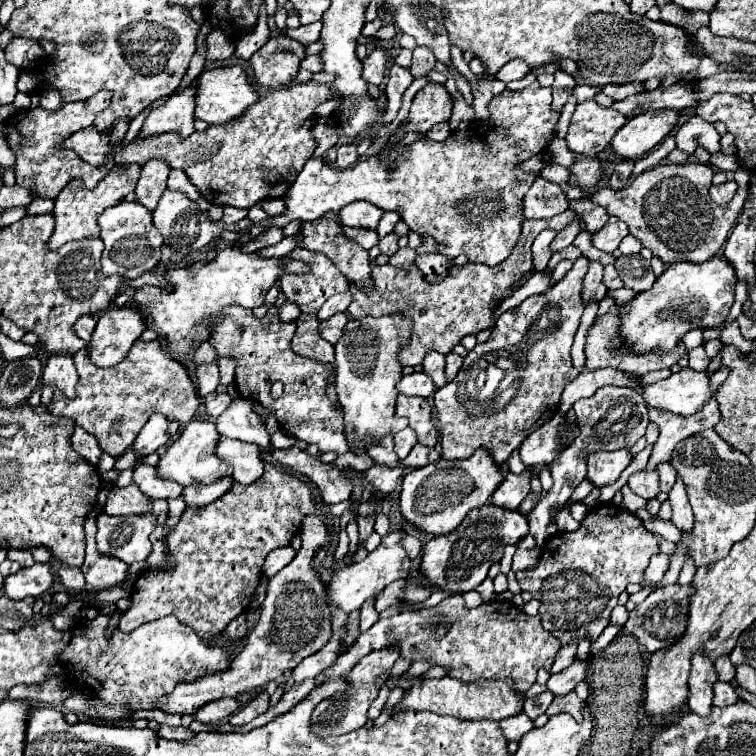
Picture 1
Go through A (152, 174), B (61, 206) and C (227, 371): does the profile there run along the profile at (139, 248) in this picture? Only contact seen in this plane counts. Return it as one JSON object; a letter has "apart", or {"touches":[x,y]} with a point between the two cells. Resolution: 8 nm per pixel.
{"A":{"touches":[143,205]},"B":{"touches":[101,213]},"C":"apart"}

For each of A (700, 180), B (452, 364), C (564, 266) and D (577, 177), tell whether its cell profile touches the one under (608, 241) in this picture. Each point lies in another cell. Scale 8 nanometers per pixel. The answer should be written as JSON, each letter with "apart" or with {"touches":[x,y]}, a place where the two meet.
{"A":{"touches":[621,220]},"B":"apart","C":"apart","D":"apart"}

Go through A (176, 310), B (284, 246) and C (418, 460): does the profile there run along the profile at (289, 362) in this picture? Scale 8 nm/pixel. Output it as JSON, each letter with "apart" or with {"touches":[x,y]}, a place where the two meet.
{"A":{"touches":[222,315]},"B":"apart","C":"apart"}

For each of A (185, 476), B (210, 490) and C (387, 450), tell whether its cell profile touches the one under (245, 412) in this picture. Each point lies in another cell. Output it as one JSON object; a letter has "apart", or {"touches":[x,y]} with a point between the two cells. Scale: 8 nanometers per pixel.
{"A":{"touches":[217,429]},"B":"apart","C":"apart"}

